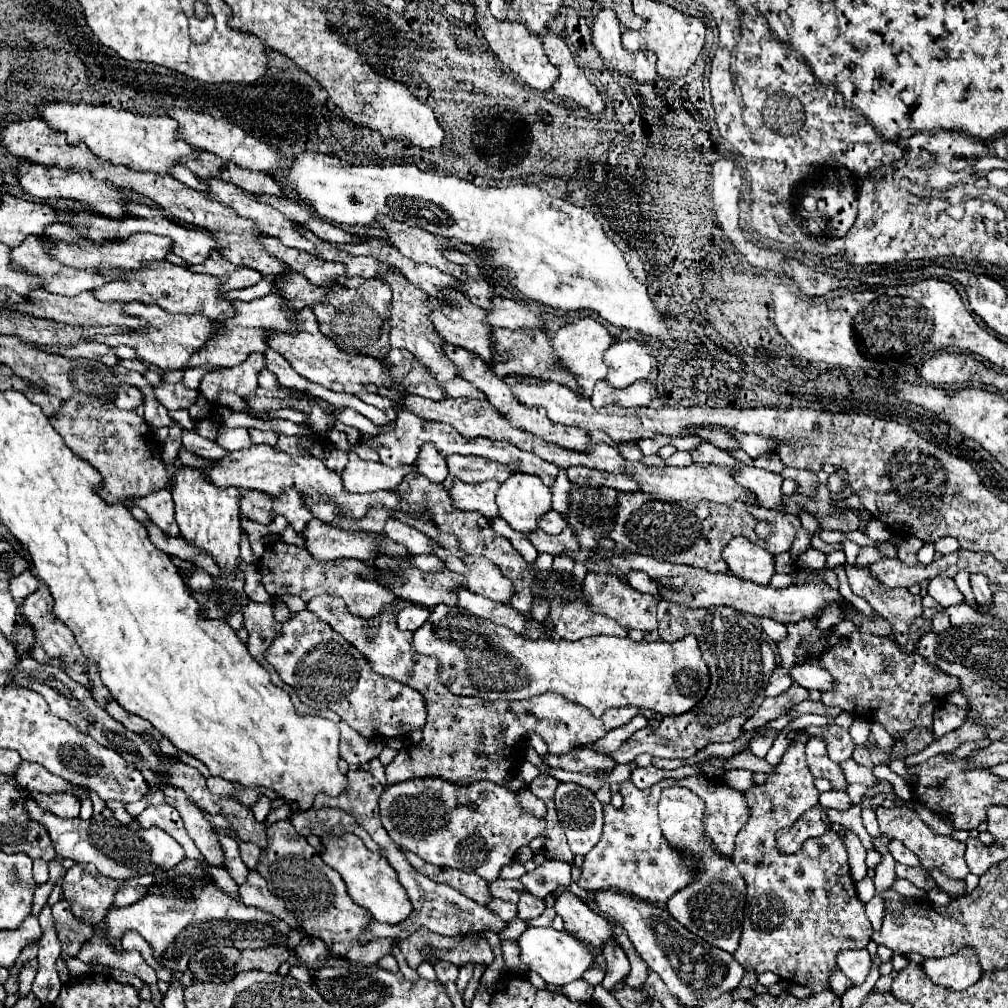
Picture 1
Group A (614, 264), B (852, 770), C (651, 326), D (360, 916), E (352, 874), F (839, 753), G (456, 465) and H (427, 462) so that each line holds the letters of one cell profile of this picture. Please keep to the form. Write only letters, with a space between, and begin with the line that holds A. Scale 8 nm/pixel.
A C
B
D
E
F
G
H

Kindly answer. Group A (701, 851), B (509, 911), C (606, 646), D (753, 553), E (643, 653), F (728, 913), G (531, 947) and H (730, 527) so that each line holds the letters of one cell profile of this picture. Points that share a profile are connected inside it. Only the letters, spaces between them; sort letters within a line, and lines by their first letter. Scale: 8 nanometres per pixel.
A F
B
C E
D
G
H

